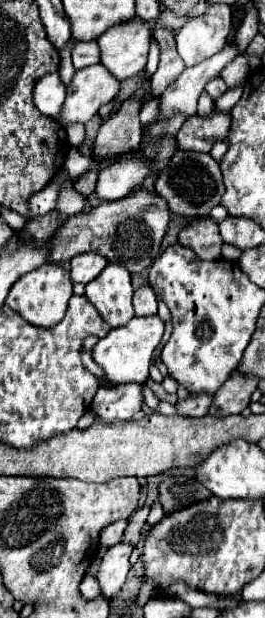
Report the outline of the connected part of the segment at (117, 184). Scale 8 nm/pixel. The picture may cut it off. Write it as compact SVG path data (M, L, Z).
M128 153L116 163L100 169L96 195L106 201L122 199L134 187L142 185L142 177L146 177L146 163L142 161L142 153Z

